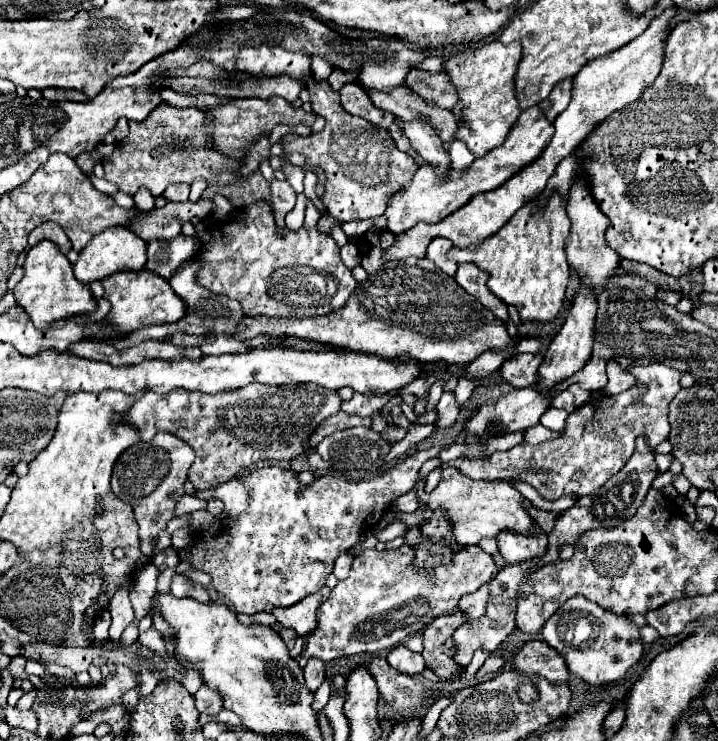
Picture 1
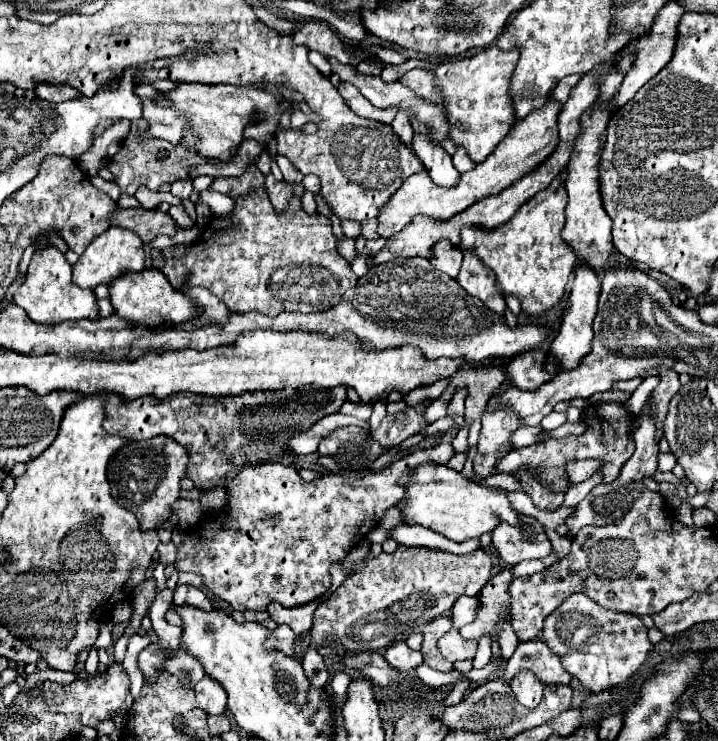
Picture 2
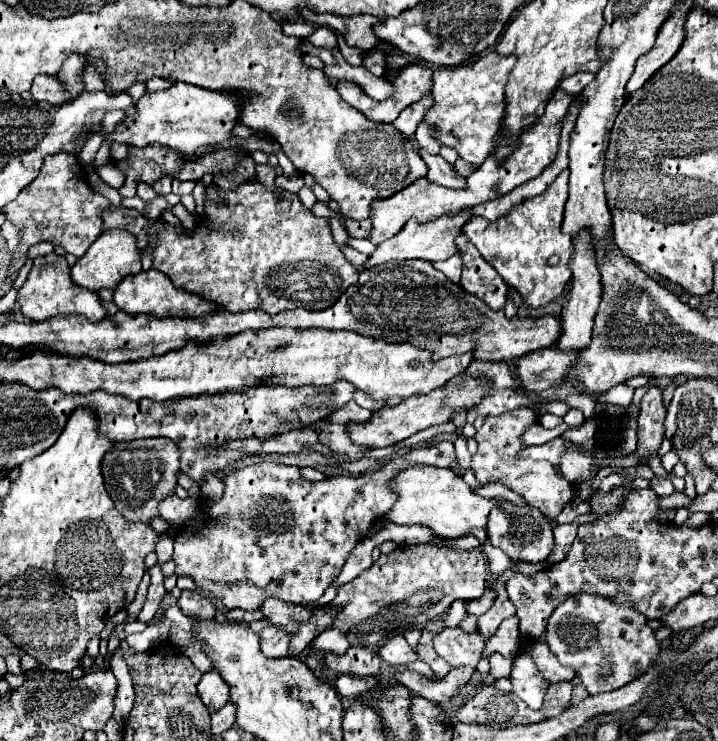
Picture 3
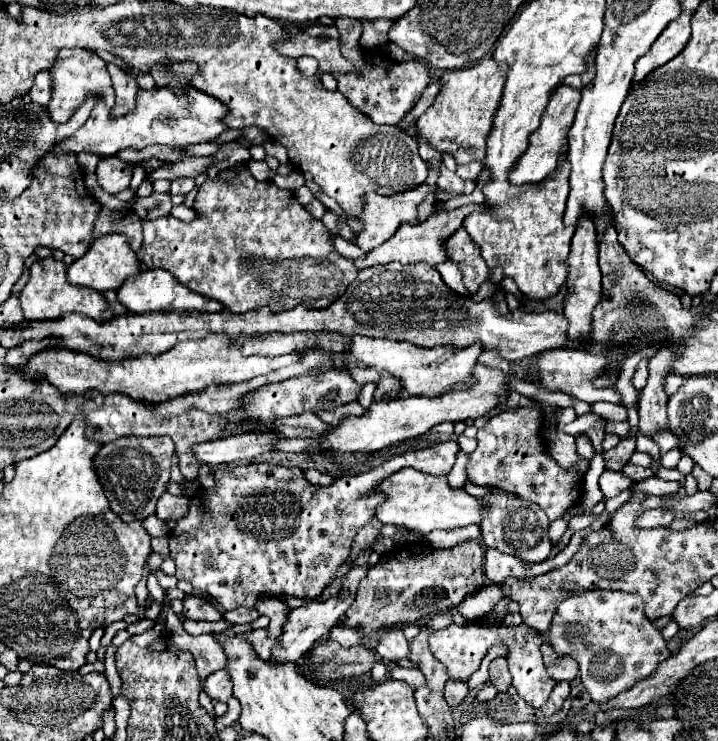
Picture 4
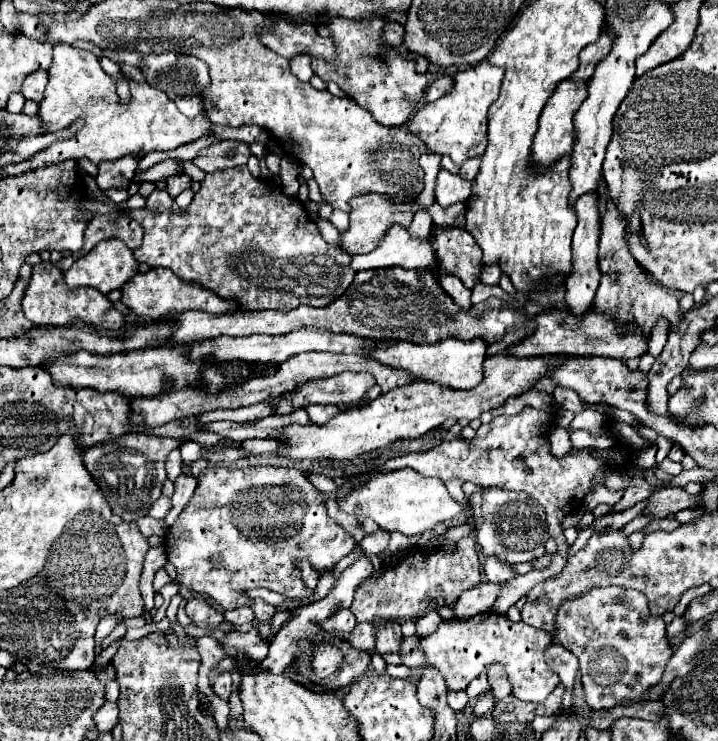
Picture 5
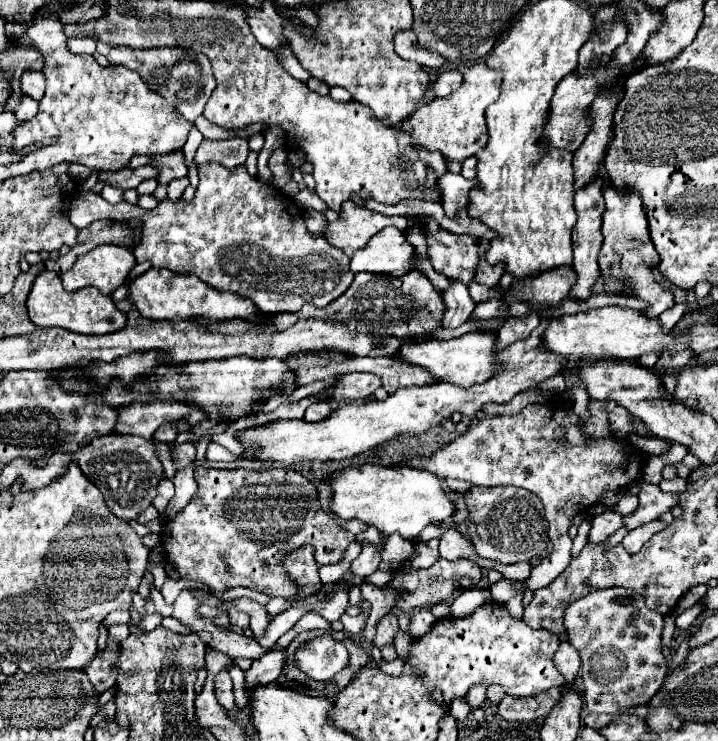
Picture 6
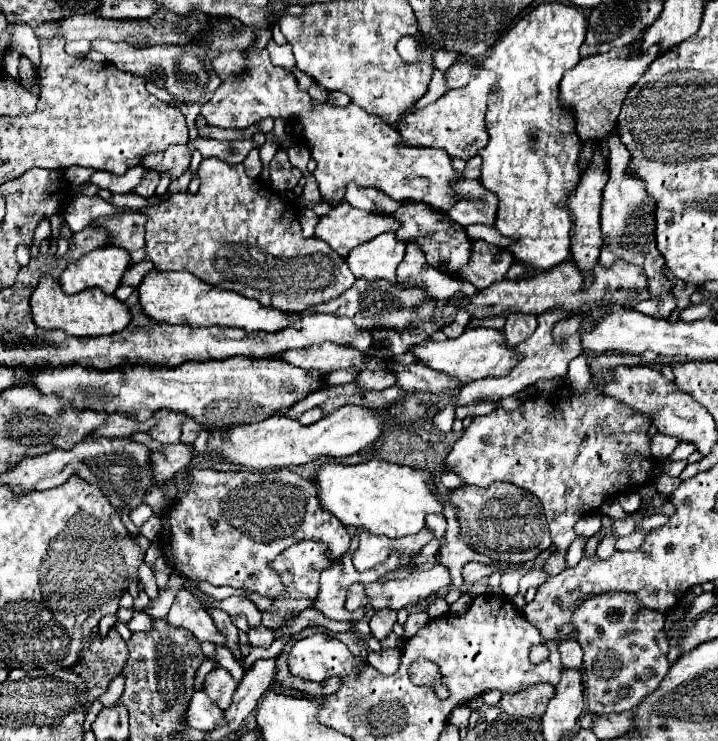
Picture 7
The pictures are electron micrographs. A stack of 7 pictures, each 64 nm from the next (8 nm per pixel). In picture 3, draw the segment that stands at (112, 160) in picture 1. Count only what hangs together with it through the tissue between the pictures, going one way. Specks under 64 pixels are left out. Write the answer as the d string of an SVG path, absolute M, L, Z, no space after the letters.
M150 144L146 148L130 148L130 158L116 162L126 174L126 184L118 192L122 198L136 196L136 184L142 180L142 176L144 182L152 186L158 178L180 170L182 164L188 160L192 158L160 144Z

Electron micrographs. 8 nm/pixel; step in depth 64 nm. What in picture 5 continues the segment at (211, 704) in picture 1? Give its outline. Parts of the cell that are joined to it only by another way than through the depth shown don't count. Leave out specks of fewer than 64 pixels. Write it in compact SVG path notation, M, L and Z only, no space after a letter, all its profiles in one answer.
M222 672L222 674L218 676L216 684L214 684L214 694L216 694L220 700L228 702L230 692L232 692L232 680L230 680L230 672Z

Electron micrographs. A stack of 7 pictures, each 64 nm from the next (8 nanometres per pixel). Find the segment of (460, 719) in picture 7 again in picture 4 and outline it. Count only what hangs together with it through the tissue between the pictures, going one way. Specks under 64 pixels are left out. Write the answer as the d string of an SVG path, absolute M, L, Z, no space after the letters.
M448 680L446 688L444 688L444 696L446 696L446 702L454 708L458 706L469 691L469 687L466 684L460 684L460 682L454 682L454 680Z

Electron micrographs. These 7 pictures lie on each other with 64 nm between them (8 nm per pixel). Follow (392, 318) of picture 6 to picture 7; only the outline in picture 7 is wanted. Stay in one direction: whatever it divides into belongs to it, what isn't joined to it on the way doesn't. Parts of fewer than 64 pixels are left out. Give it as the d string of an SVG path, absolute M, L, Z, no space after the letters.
M356 280L352 288L342 292L338 298L332 298L324 304L308 308L308 312L318 314L334 314L334 316L348 316L354 320L358 328L408 328L408 322L416 318L428 318L436 310L434 298L430 298L420 288L404 288L402 284L390 284L386 280L378 280L368 284L366 280Z

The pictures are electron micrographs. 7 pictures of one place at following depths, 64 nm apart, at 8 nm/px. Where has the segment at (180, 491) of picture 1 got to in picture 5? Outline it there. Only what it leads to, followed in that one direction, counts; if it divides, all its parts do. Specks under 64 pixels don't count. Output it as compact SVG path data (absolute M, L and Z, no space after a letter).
M128 432L128 436L120 436L116 440L86 448L82 460L90 476L106 494L112 512L126 522L136 522L138 518L146 516L150 506L160 498L162 484L166 480L164 460L168 452L178 446L180 440L176 438L156 438L156 436Z

